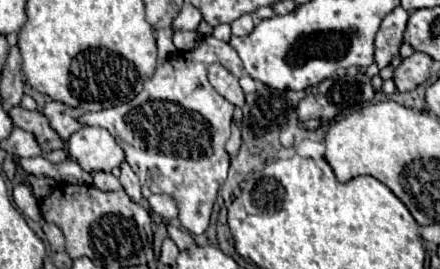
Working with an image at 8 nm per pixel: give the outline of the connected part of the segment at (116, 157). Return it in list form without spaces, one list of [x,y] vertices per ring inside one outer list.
[[[83,126],[69,138],[69,156],[87,172],[111,170],[125,160],[125,152],[117,138],[105,128]]]

